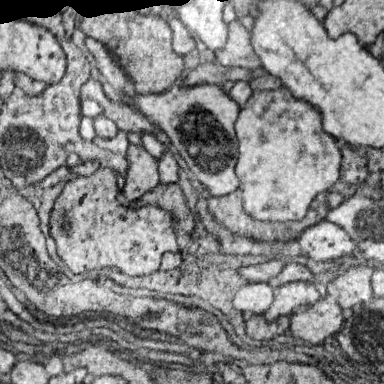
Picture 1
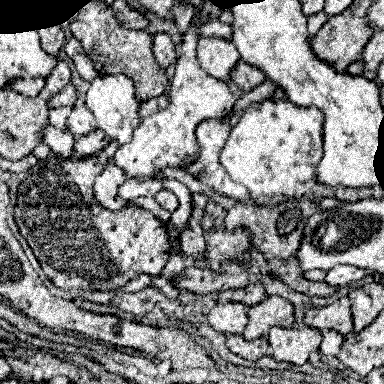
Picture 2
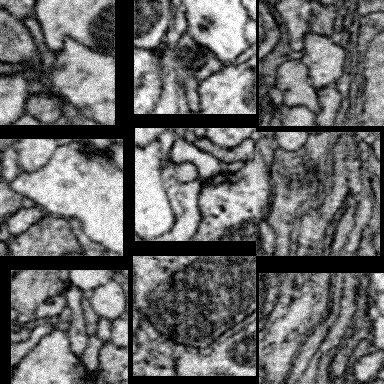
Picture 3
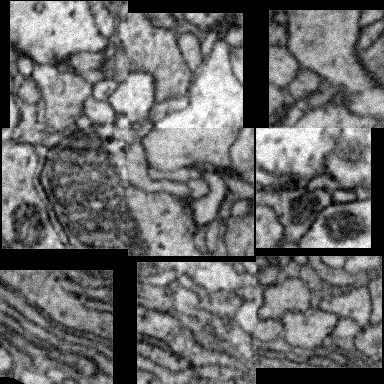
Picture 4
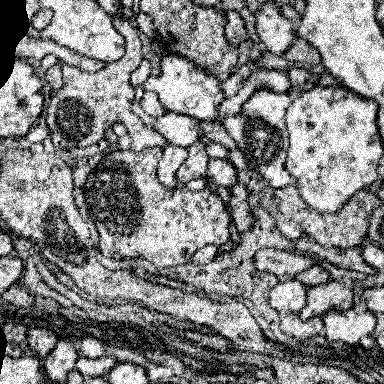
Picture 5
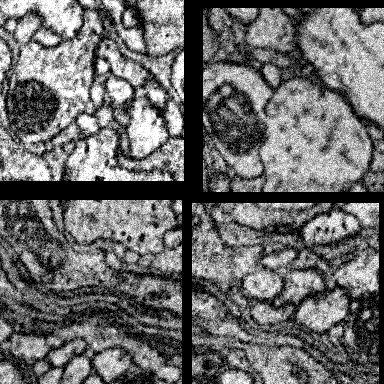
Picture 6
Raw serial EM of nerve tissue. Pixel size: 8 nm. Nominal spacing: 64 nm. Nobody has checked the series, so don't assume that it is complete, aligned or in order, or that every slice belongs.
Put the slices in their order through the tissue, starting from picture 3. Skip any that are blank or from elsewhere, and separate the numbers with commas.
3, 4, 2, 5, 1, 6

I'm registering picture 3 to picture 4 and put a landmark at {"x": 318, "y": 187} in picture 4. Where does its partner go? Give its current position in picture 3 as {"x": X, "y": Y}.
{"x": 171, "y": 45}

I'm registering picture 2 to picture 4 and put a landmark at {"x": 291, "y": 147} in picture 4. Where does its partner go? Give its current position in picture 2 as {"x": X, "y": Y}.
{"x": 270, "y": 160}

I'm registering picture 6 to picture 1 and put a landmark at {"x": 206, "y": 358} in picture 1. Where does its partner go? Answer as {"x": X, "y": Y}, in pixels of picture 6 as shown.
{"x": 209, "y": 345}

